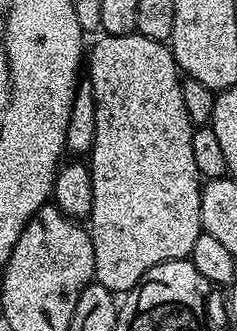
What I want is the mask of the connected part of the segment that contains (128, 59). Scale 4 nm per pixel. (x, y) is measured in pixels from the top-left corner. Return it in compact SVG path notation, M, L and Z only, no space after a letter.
M135 33L130 35L101 34L96 44L91 44L86 55L86 77L92 82L94 89L94 105L96 106L96 136L90 152L90 170L92 172L92 188L94 201L90 216L90 234L94 245L95 282L101 283L107 291L127 293L140 282L154 265L165 263L171 259L187 259L194 249L194 241L202 233L200 225L200 188L202 176L198 173L198 165L194 165L194 149L190 146L194 124L186 113L186 104L182 102L181 72L176 59L165 44L154 41L150 37L142 37Z

